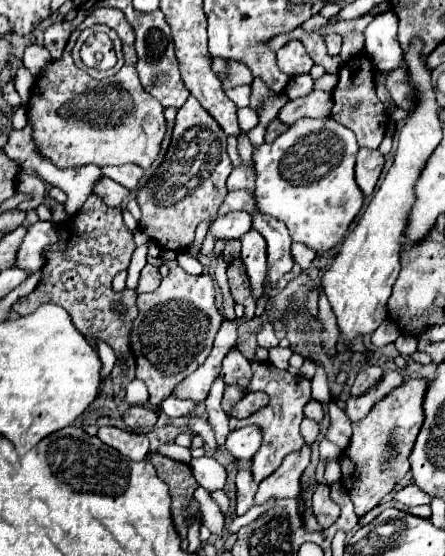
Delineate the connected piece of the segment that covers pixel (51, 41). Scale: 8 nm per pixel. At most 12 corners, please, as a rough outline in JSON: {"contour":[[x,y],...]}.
{"contour":[[64,22],[44,32],[44,46],[52,60],[62,56],[68,34]]}

